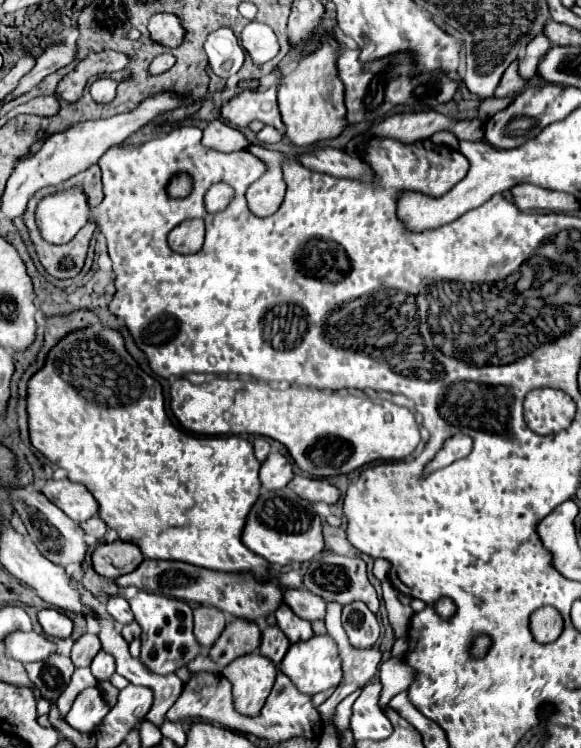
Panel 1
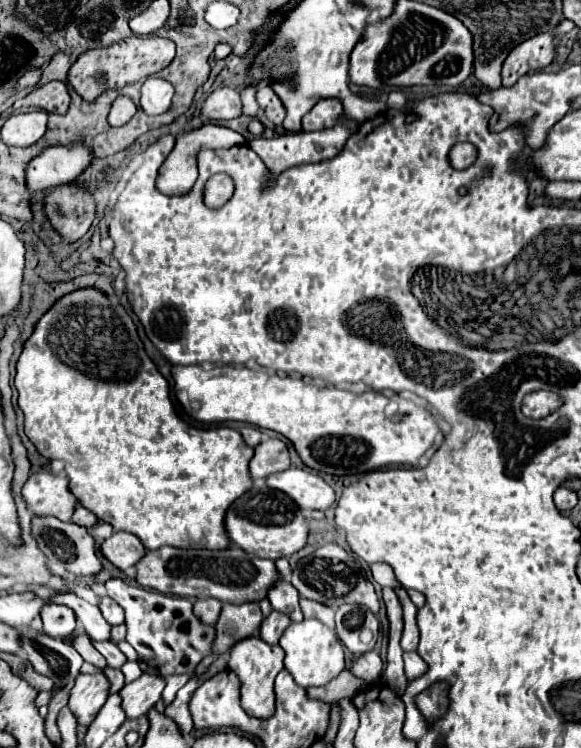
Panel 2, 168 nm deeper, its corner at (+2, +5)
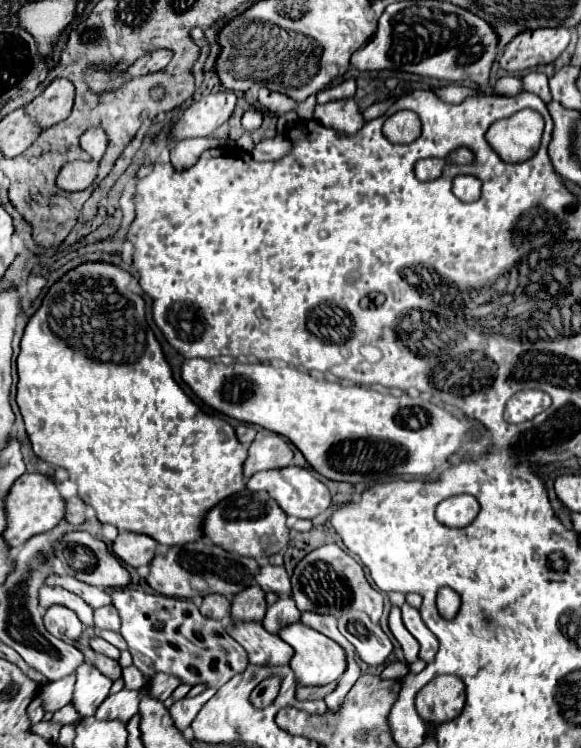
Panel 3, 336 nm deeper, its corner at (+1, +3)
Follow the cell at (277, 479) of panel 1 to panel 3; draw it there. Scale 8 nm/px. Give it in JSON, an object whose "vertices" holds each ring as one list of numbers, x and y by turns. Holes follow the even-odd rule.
{"vertices":[[263,436,249,446,249,456,243,464,245,478,251,478,255,472,285,468,293,460,293,450,281,436]]}

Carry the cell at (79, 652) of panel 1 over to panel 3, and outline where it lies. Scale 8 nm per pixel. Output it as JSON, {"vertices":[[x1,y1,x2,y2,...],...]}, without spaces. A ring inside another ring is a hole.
{"vertices":[[97,654,93,664,95,664,95,668,97,668,101,674,105,674,105,676,111,678,111,680,117,680,117,678,121,676,121,666,119,666,117,660,111,660,111,658,103,656,103,654]]}

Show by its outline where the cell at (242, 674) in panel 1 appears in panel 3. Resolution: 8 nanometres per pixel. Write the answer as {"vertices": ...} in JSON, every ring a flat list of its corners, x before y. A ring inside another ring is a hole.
{"vertices":[[245,622,245,624,229,624,227,632,233,640,237,640,249,654,249,664,289,664,291,660,291,646,285,644,279,636,269,634,259,622]]}

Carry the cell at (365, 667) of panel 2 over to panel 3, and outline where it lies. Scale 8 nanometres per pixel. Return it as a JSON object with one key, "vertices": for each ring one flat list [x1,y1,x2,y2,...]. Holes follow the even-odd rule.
{"vertices":[[389,662,389,664,385,664,385,668,381,670,379,676,399,680,399,678,403,678,407,672,409,672,409,668,405,666,405,662]]}

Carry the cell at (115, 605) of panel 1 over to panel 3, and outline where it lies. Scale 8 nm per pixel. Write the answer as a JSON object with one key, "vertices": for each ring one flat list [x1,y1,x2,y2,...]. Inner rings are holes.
{"vertices":[[115,606,97,608,97,610,95,610,95,626,101,628,101,630,105,628,105,630,117,632,119,626,121,626,121,620,119,620,119,614,117,614]]}

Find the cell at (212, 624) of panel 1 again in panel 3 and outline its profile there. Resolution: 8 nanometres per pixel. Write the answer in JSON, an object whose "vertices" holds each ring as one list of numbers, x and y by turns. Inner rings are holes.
{"vertices":[[207,594,203,596,201,612,207,618,213,620,227,620,229,618,229,600,223,598,221,594]]}

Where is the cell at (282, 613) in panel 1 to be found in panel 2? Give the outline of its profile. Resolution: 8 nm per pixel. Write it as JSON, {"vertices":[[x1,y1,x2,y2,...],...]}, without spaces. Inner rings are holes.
{"vertices":[[284,578,274,582,272,588,268,590,268,600,270,600,272,608,274,610,282,610,284,614,290,614,292,622,300,622,302,620,298,598,300,598,298,590]]}

